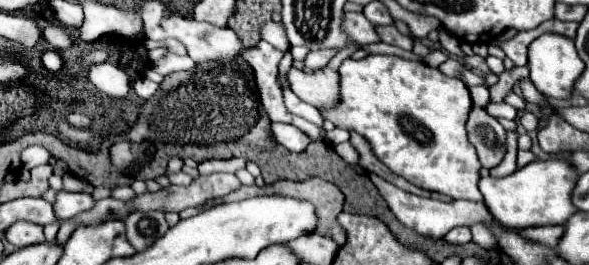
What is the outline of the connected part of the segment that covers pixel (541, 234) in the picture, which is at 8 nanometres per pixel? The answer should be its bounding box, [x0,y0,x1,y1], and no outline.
[517,226,565,248]

